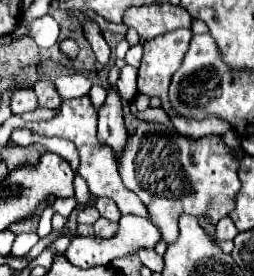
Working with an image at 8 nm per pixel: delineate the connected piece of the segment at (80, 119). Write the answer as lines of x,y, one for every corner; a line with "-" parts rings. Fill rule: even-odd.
82,96
82,98
64,100
60,104
60,108
58,108
58,114
52,120
46,120
46,122
30,122
28,126
30,126
30,130
34,130
40,136
64,136
66,140
72,140
76,144
78,152
80,152
80,170
78,170
78,174
86,180
90,192
97,197
107,196
108,198
112,198
118,208
120,208
122,214
136,214
136,216
148,218
146,206
120,180
118,162
114,158
114,152
108,146
104,146
104,144
98,142
98,138
96,138
96,116
98,116
98,112
94,110
90,98
88,96

